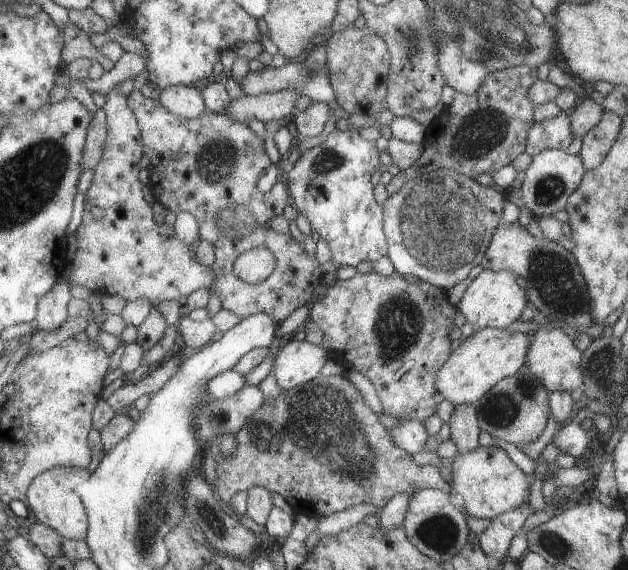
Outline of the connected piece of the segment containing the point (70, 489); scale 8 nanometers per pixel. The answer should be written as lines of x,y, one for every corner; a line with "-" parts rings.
57,466
44,471
33,480
28,489
28,500
31,509
36,513
38,521
47,527
56,529
64,538
85,540
90,526
87,507
79,493
79,485
91,479
91,471
86,468

